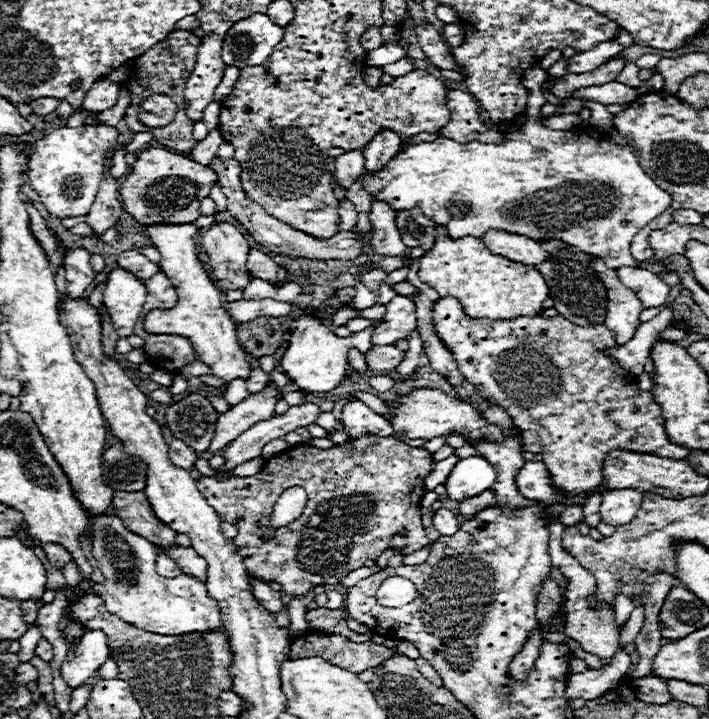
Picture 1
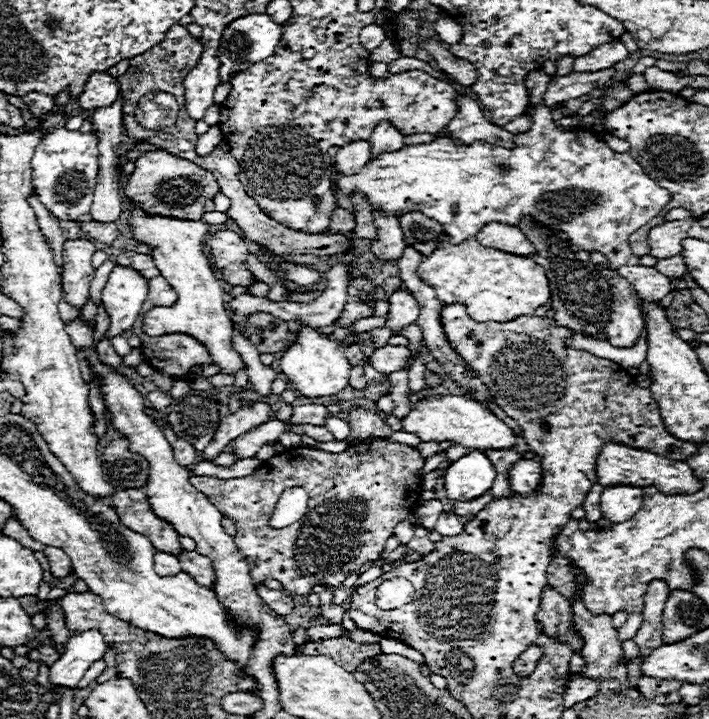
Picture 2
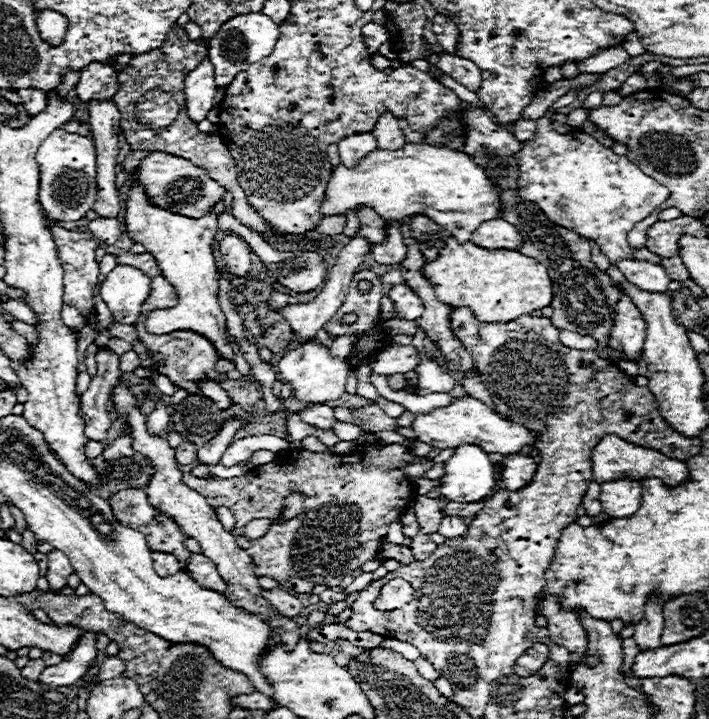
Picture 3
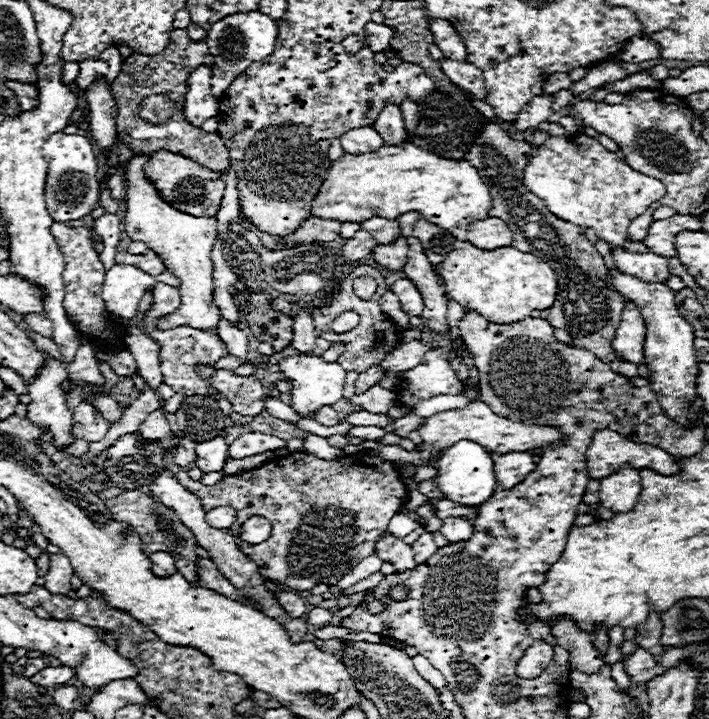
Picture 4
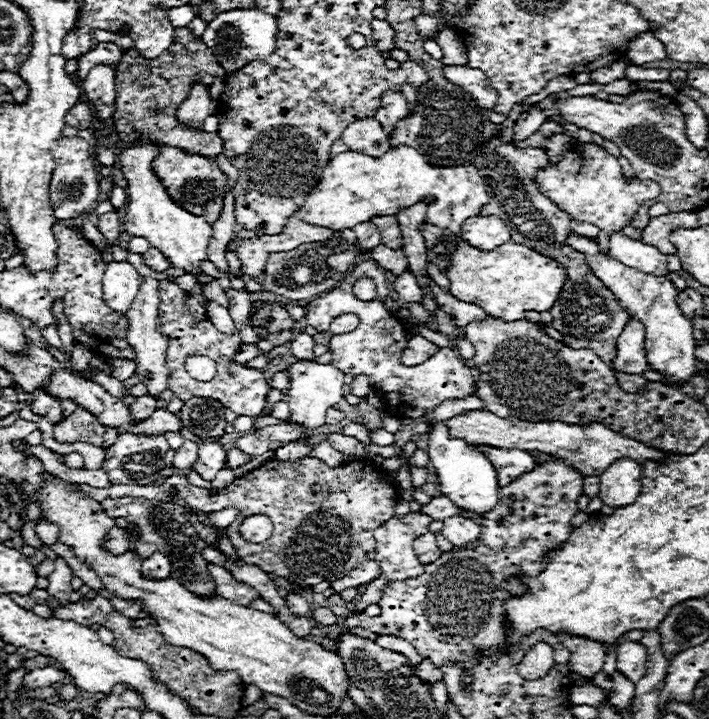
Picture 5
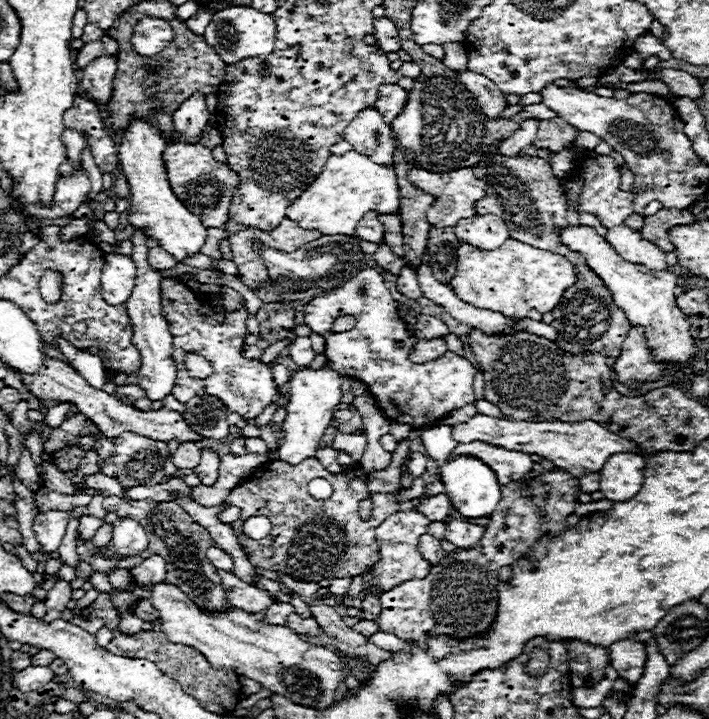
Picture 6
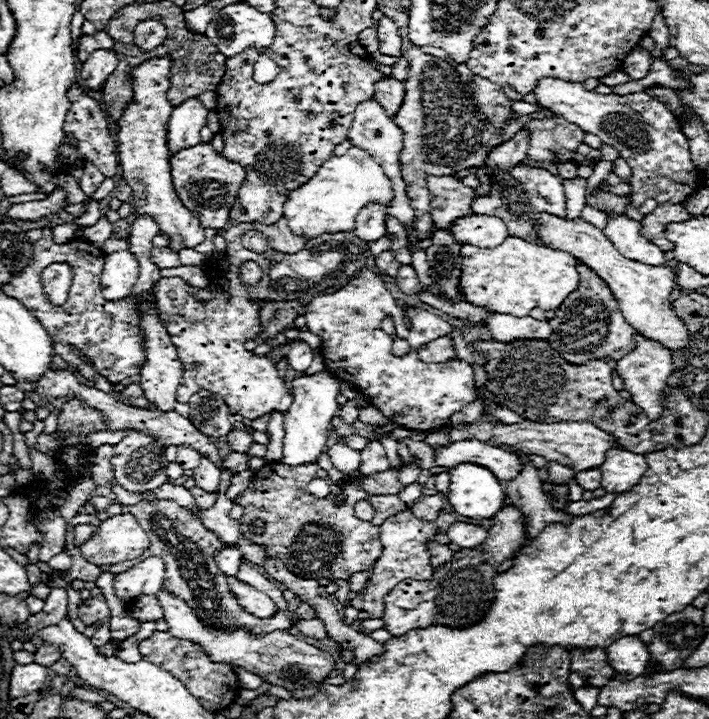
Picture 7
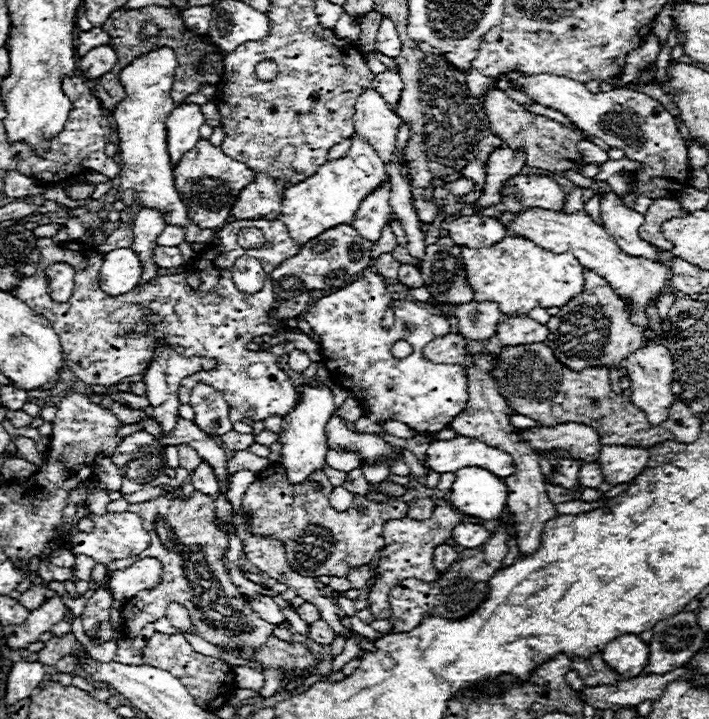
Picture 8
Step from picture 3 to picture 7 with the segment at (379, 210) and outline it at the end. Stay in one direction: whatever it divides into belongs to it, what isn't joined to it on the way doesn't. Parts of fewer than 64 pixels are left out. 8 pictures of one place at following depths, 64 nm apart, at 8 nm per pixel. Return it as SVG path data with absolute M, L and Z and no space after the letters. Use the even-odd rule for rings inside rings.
M352 146L344 156L332 156L324 162L324 166L312 176L306 184L296 190L290 190L290 196L284 202L284 218L292 234L316 238L328 232L354 230L356 214L368 202L380 202L388 206L392 200L390 178L384 174L382 166L374 162L374 158L362 150ZM428 176L426 182L432 196L430 214L434 226L446 228L454 222L454 218L462 218L462 214L472 214L470 204L474 200L474 190L466 188L460 178Z

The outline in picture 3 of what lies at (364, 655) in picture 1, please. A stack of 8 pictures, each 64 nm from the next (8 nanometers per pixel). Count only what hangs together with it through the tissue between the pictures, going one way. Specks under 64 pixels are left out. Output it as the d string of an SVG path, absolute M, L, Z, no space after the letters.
M332 640L332 642L328 642L328 644L310 642L310 646L312 646L314 652L322 652L322 654L326 652L326 654L334 656L334 660L336 660L340 666L348 666L350 656L356 656L356 654L360 654L360 652L364 650L364 648L352 646L348 640Z

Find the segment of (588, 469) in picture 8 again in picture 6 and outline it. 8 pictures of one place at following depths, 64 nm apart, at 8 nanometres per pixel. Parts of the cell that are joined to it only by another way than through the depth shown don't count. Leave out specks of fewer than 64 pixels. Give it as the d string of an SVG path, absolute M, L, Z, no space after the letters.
M598 472L578 478L578 484L580 484L582 492L596 492L598 490L598 482L600 482L600 474Z

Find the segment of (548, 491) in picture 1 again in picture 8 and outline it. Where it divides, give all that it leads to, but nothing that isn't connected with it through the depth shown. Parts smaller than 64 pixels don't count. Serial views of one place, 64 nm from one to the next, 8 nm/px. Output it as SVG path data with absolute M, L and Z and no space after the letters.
M456 436L452 440L436 440L426 450L426 466L432 472L456 472L466 466L490 470L494 476L504 478L514 474L514 460L500 448L488 446L478 438Z

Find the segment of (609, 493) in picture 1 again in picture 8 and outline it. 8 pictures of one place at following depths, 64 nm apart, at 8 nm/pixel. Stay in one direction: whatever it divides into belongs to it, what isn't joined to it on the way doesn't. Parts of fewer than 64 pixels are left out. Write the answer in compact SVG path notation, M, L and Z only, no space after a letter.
M602 446L598 464L602 466L604 480L610 484L630 482L646 468L648 452L648 448L640 446Z

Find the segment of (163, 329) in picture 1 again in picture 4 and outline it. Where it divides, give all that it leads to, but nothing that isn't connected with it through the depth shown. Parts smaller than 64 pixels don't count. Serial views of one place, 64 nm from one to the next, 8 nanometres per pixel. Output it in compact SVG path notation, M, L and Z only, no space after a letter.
M136 154L128 160L124 178L126 178L126 216L124 216L124 232L132 240L142 240L154 250L164 262L166 270L182 280L180 308L158 320L160 328L174 328L180 324L190 324L194 328L216 328L220 320L220 310L214 306L212 290L214 290L214 264L210 260L210 250L216 240L216 218L198 218L184 214L172 208L156 186L144 174L144 166L150 160L150 154Z

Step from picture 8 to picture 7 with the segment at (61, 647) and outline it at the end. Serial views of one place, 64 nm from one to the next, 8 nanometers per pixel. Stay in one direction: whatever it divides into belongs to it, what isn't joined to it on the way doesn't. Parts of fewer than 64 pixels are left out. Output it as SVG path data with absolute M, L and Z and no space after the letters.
M42 644L38 648L38 652L34 654L34 662L36 664L44 664L44 666L52 666L58 658L62 658L62 652L52 644Z

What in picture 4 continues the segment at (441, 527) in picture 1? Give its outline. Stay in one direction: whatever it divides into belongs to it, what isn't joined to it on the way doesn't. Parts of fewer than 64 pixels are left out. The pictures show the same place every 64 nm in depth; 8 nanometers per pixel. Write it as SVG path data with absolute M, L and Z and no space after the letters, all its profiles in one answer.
M444 518L440 532L450 540L450 542L466 542L474 534L474 526L466 518Z

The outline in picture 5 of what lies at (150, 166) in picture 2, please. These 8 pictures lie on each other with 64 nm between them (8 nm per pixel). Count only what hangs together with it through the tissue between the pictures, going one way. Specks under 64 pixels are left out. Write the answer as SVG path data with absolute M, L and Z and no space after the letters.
M164 146L160 150L160 156L156 158L156 172L162 178L164 186L168 188L170 196L184 208L190 210L192 214L204 216L210 224L214 224L224 208L224 200L228 194L228 178L222 174L222 170L218 168L218 164L214 164L212 160L198 156L198 154L190 154L182 148L170 148Z

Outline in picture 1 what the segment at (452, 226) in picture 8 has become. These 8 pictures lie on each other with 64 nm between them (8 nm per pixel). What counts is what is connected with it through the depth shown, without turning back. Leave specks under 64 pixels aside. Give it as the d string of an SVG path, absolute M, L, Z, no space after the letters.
M488 230L482 240L494 254L502 254L514 262L526 262L526 264L540 264L548 258L548 254L538 246L538 242L522 236L512 234L504 230Z

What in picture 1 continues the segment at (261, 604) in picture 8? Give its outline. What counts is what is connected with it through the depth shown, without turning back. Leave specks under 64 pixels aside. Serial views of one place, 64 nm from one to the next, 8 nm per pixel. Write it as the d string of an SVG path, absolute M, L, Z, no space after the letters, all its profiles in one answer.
M174 546L170 550L164 550L170 558L174 558L180 566L180 570L184 570L184 574L190 574L194 578L198 578L200 582L206 582L206 572L208 572L208 564L202 556L198 556L192 548L182 548L182 546Z

